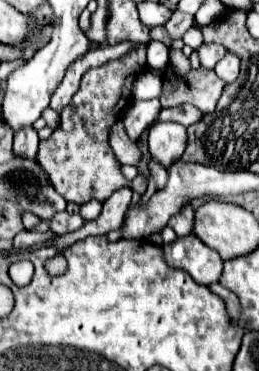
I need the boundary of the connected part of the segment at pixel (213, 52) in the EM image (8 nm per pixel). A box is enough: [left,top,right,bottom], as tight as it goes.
[199,45,227,69]

